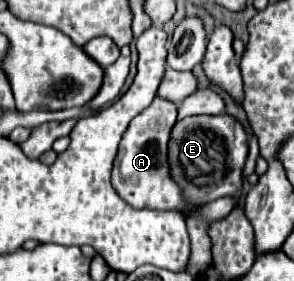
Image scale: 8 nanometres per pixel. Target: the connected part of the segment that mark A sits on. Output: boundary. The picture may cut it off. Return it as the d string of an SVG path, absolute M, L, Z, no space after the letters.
M154 98L154 102L130 122L128 130L122 136L120 150L112 168L112 186L118 192L118 196L132 208L178 210L178 212L182 210L182 214L190 218L196 212L196 206L186 204L182 190L170 176L168 140L174 124L176 124L176 106L162 98Z

